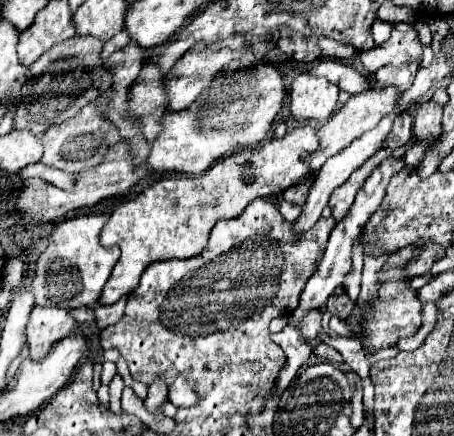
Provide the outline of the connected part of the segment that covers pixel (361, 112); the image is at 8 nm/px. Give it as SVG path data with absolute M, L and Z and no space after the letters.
M373 88L373 90L363 90L357 96L351 96L349 102L343 108L339 108L337 114L333 114L333 118L329 118L329 122L325 122L321 126L321 146L309 156L309 162L313 162L313 174L317 174L317 170L323 166L323 162L329 156L337 154L345 146L349 146L349 142L359 138L363 132L367 132L373 126L377 126L377 122L385 114L389 114L389 110L393 110L393 106L397 106L397 98L399 98L399 94L393 88L385 88L385 90Z

